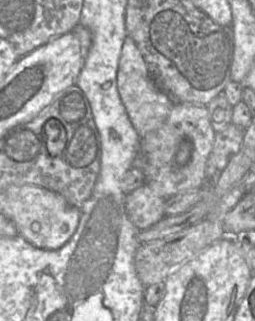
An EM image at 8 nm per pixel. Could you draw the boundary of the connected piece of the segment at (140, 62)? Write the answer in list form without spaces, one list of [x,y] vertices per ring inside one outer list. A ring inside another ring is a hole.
[[[127,36],[125,38],[122,46],[117,72],[117,89],[121,101],[128,114],[128,117],[140,137],[146,135],[147,133],[161,126],[167,119],[169,113],[171,112],[174,106],[174,102],[169,98],[169,96],[165,92],[163,92],[160,88],[158,88],[158,86],[152,80],[147,65],[139,49],[135,44],[134,40],[130,36]]]

